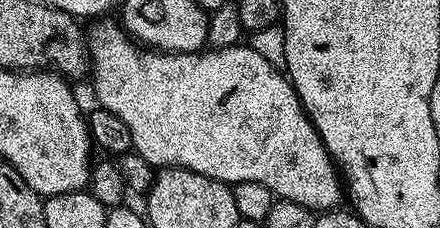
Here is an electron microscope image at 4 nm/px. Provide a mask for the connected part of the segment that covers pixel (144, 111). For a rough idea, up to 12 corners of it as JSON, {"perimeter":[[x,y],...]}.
{"perimeter":[[87,36],[96,103],[151,165],[333,210],[343,181],[250,46]]}

